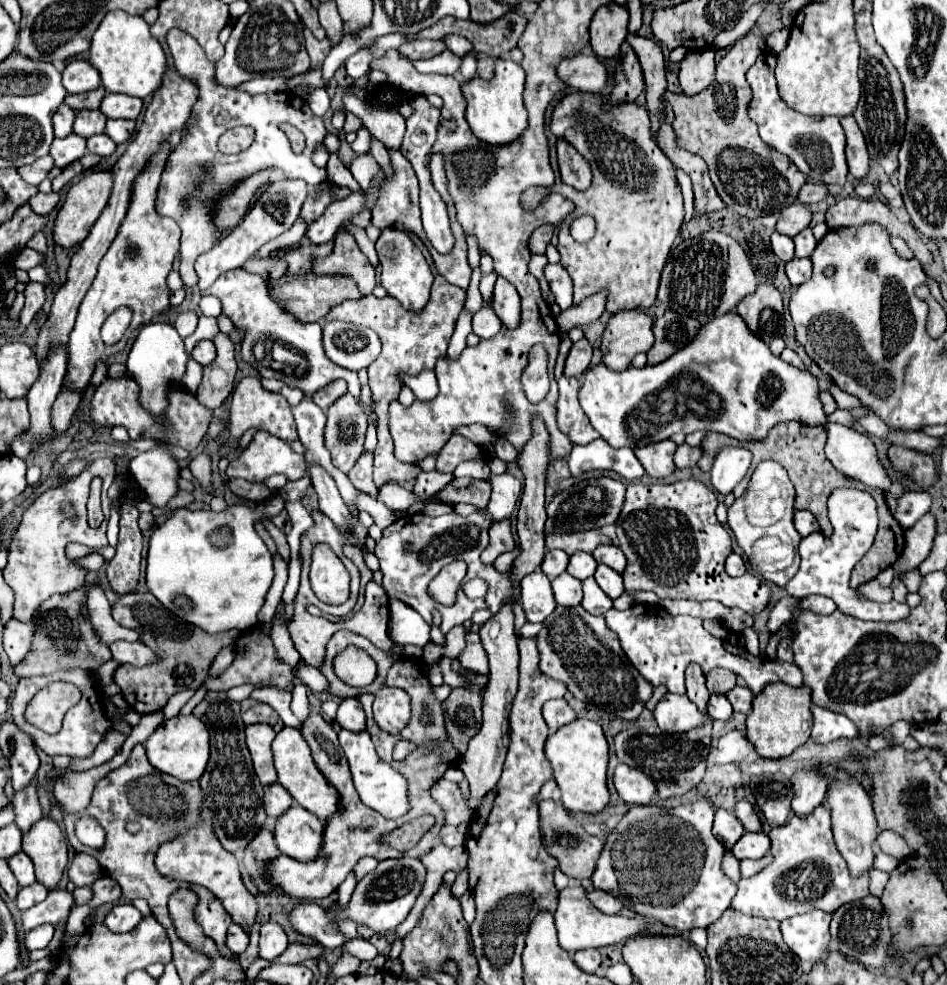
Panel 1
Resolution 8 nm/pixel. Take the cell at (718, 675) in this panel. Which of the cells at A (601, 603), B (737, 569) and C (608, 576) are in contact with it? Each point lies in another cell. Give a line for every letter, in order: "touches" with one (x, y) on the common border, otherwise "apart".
A: apart
B: apart
C: apart

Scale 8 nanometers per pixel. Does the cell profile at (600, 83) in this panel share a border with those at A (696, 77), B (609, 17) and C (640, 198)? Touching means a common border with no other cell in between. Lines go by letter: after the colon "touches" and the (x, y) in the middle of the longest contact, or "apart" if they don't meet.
A: apart
B: touches (596, 56)
C: touches (589, 93)

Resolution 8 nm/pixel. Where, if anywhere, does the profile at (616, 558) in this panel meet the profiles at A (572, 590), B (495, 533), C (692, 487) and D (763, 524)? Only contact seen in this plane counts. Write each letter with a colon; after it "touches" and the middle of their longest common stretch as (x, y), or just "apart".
A: apart
B: apart
C: touches (624, 556)
D: apart

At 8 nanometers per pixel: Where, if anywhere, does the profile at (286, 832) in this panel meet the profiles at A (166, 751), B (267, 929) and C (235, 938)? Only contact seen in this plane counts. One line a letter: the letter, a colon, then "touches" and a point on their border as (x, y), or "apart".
A: apart
B: apart
C: apart

